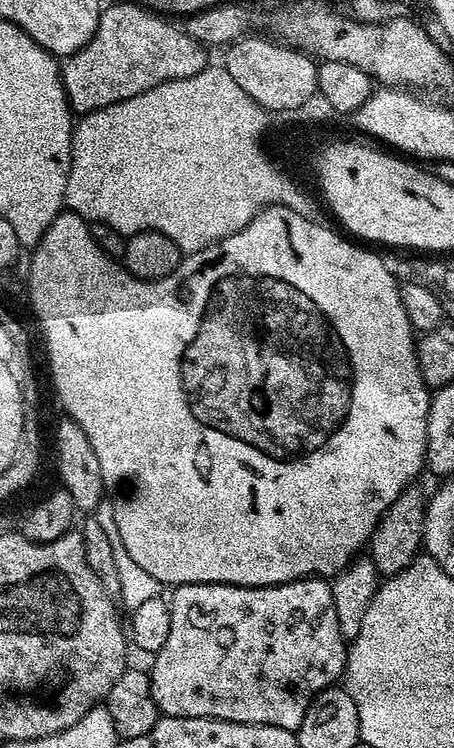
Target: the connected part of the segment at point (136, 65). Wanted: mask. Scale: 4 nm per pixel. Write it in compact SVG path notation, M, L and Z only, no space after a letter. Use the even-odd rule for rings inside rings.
M143 3L140 4L112 4L109 8L107 5L100 13L100 21L90 42L86 42L82 50L78 50L63 61L64 89L68 95L68 106L73 113L83 114L105 108L114 102L134 98L134 94L142 94L162 82L190 78L201 72L203 68L209 67L210 60L207 56L209 53L205 45L190 38L190 34L186 34L179 23L165 18Z

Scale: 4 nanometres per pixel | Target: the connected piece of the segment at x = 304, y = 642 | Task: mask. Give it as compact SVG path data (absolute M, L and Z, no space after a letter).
M303 576L285 584L275 584L265 588L247 588L233 584L178 584L170 595L170 635L162 650L154 654L156 660L150 667L152 693L157 709L163 715L178 718L214 718L243 724L265 724L278 726L282 730L295 732L302 726L302 718L310 702L323 688L331 688L343 677L344 664L348 660L348 644L342 630L338 630L338 610L334 610L334 594L331 583L318 576Z

